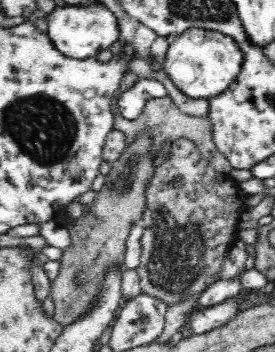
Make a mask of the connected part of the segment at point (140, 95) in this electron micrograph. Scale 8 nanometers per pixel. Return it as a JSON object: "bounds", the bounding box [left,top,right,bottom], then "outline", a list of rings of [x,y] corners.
{"bounds":[117,77,167,120],"outline":[[[138,77],[135,84],[127,88],[118,98],[117,107],[123,118],[135,120],[143,112],[149,100],[167,94],[167,89],[159,80]]]}

